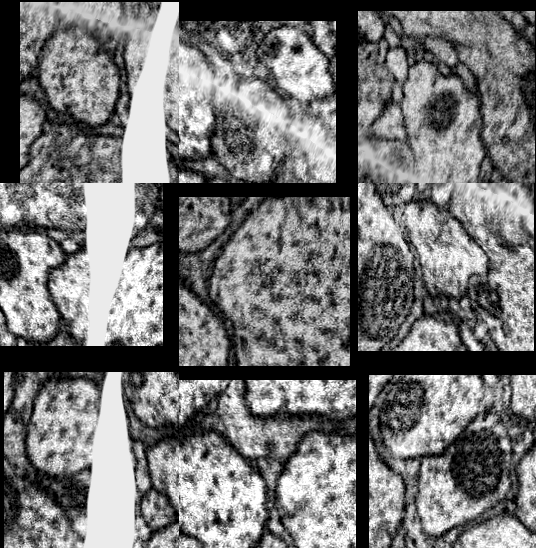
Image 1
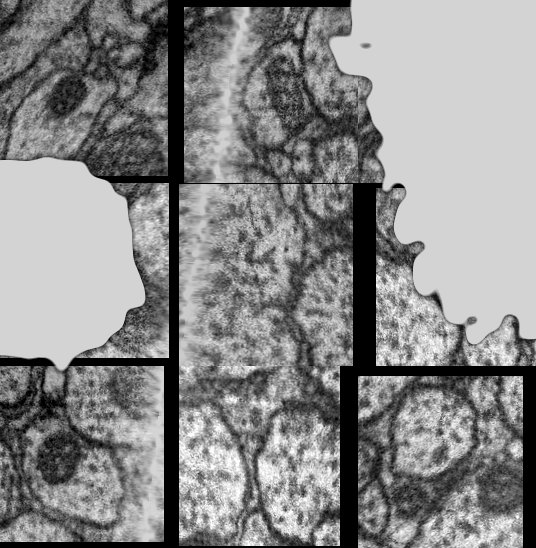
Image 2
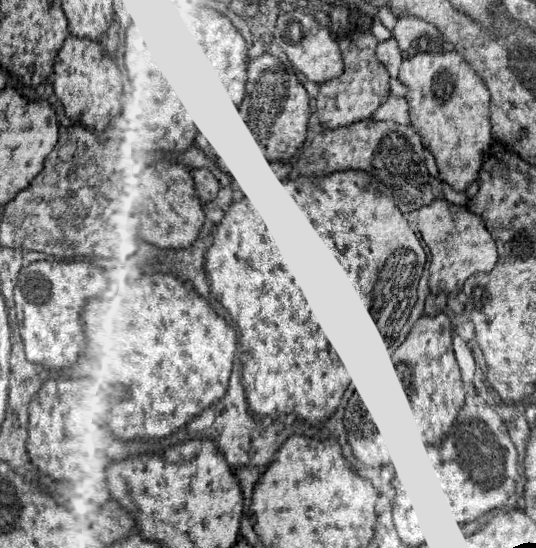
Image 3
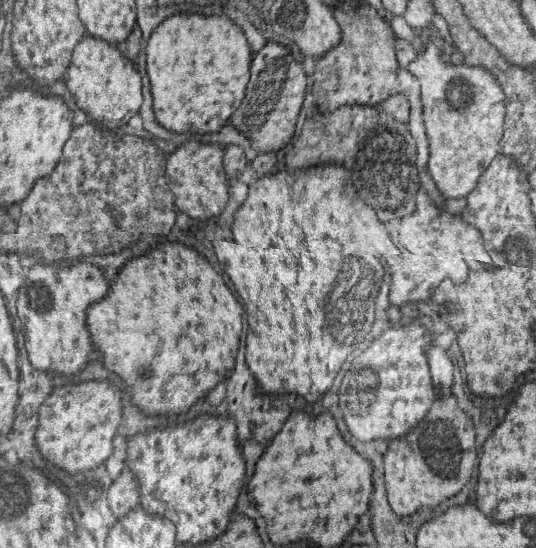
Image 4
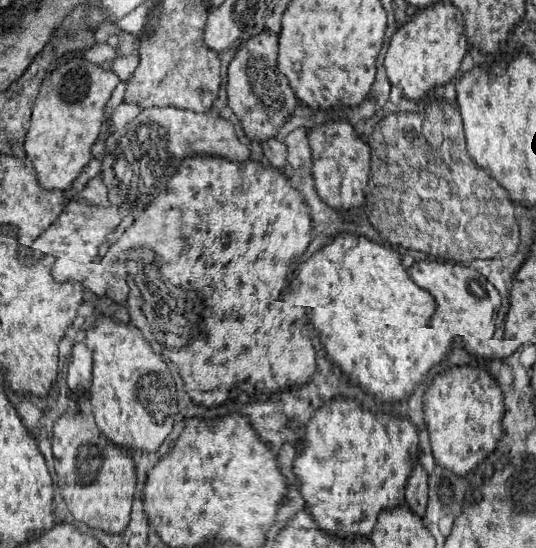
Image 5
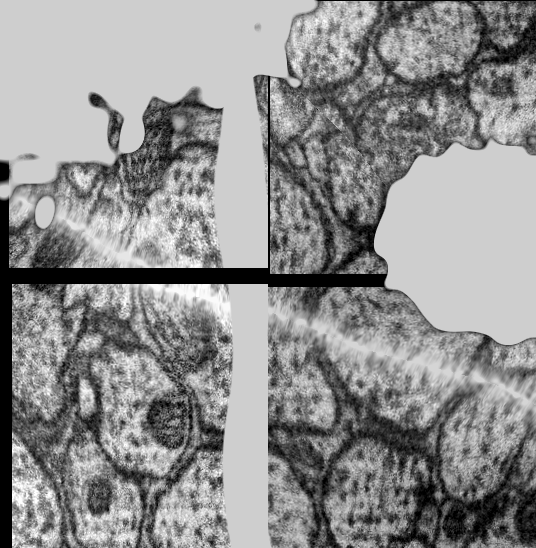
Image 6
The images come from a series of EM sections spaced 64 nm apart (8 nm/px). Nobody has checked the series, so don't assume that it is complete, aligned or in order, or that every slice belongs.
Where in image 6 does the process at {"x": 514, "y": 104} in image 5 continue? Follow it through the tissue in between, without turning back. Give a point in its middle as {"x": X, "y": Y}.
{"x": 523, "y": 104}

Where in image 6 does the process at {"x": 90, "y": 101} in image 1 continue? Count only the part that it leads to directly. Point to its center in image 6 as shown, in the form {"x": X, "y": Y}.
{"x": 434, "y": 41}

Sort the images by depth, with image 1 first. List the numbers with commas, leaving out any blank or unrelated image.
1, 3, 4, 2, 5, 6

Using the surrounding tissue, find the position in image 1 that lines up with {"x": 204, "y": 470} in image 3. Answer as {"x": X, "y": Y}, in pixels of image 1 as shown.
{"x": 225, "y": 461}

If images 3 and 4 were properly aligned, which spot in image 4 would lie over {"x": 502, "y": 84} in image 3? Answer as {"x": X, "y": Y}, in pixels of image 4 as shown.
{"x": 514, "y": 102}

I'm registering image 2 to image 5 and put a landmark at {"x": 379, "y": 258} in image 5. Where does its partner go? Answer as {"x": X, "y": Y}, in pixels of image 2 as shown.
{"x": 398, "y": 273}

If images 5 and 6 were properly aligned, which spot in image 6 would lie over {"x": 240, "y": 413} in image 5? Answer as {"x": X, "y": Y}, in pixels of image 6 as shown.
{"x": 277, "y": 445}

